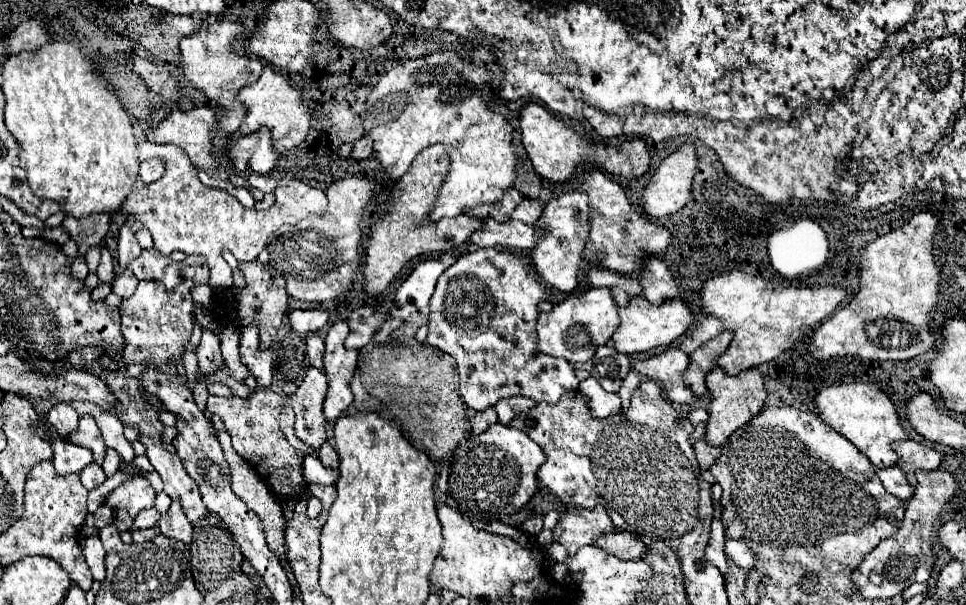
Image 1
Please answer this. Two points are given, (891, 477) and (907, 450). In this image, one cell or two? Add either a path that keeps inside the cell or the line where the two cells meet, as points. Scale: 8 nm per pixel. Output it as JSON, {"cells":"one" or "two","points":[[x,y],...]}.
{"cells":"two","points":[[897,464],[901,468],[901,471],[903,471],[903,473],[905,474],[907,481],[914,488]]}

